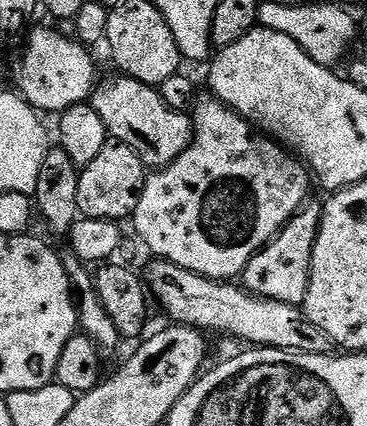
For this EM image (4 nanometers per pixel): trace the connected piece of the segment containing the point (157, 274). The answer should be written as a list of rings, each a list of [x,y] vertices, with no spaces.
[[[153,260],[153,263],[143,270],[143,278],[147,283],[148,293],[155,299],[156,305],[158,302],[165,309],[170,323],[193,326],[202,332],[226,330],[231,337],[242,338],[243,341],[249,342],[245,344],[253,348],[294,350],[296,354],[327,354],[334,349],[333,342],[323,332],[323,328],[315,328],[315,324],[311,324],[311,320],[305,315],[301,306],[292,306],[274,298],[258,298],[257,295],[249,293],[248,289],[240,285],[233,286],[237,284],[232,281],[204,278],[187,268],[179,268],[164,260]]]

